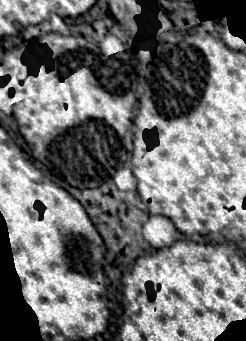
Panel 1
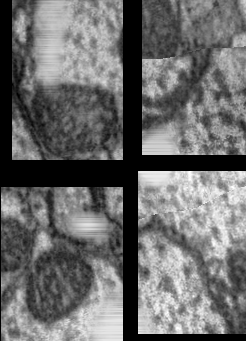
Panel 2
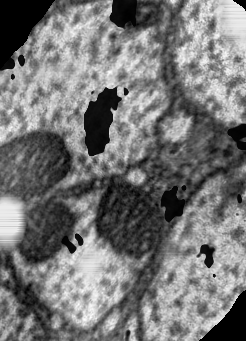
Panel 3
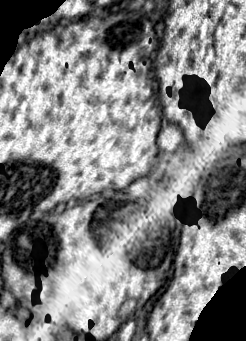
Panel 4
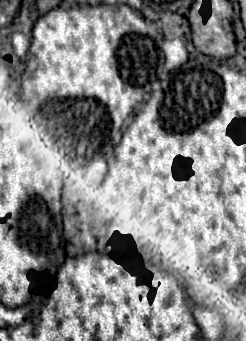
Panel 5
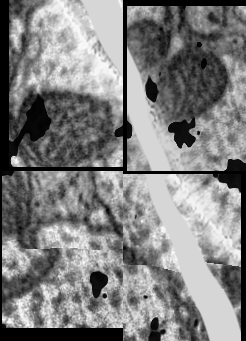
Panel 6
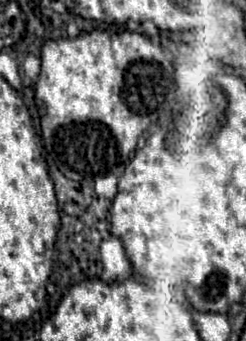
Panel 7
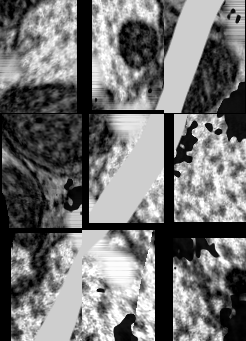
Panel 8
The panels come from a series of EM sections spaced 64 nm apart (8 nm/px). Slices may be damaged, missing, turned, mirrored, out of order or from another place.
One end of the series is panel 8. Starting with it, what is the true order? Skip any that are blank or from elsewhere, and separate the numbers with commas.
8, 6, 2, 4, 5, 1, 3, 7

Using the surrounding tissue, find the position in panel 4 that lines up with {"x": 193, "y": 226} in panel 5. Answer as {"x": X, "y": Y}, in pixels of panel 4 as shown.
{"x": 100, "y": 84}

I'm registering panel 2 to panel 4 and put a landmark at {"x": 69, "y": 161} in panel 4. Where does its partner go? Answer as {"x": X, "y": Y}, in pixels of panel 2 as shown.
{"x": 36, "y": 340}

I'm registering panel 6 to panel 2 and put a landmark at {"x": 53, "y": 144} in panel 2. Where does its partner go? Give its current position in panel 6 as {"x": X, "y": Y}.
{"x": 42, "y": 158}

